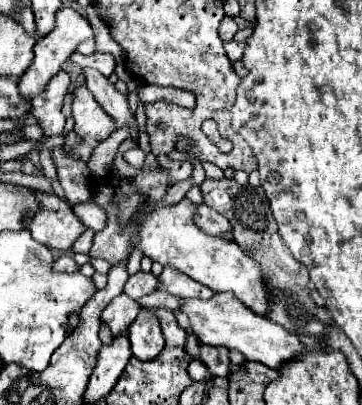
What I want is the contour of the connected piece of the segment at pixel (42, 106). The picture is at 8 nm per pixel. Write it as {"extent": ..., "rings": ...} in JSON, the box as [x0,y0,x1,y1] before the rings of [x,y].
{"extent":[30,72,70,136],"rings":[[[58,72],[54,80],[50,80],[48,90],[42,96],[32,100],[30,114],[36,118],[38,126],[42,128],[44,136],[62,136],[64,134],[64,114],[62,114],[62,100],[70,86],[70,78],[66,72]]]}

